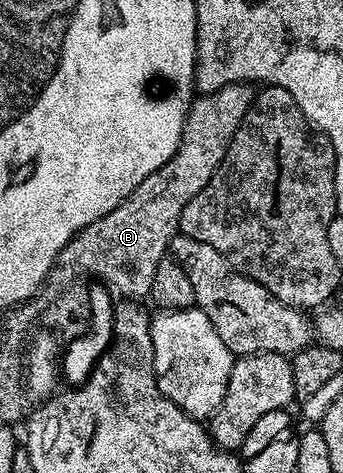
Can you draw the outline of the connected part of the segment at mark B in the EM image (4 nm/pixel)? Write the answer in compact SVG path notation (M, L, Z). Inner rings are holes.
M234 83L225 85L220 89L214 89L212 93L204 93L192 100L187 117L183 120L183 130L179 136L176 151L149 179L145 179L137 186L129 196L123 200L109 215L89 223L80 233L59 252L60 257L67 257L67 261L75 261L75 265L83 265L83 269L89 269L92 273L99 272L109 281L120 284L123 295L130 295L135 299L143 299L151 292L151 284L157 271L157 263L161 263L163 257L168 256L171 238L177 232L179 216L185 211L185 203L213 179L217 167L225 159L229 143L233 135L239 129L239 125L245 119L249 107L255 102L256 90L247 83Z

